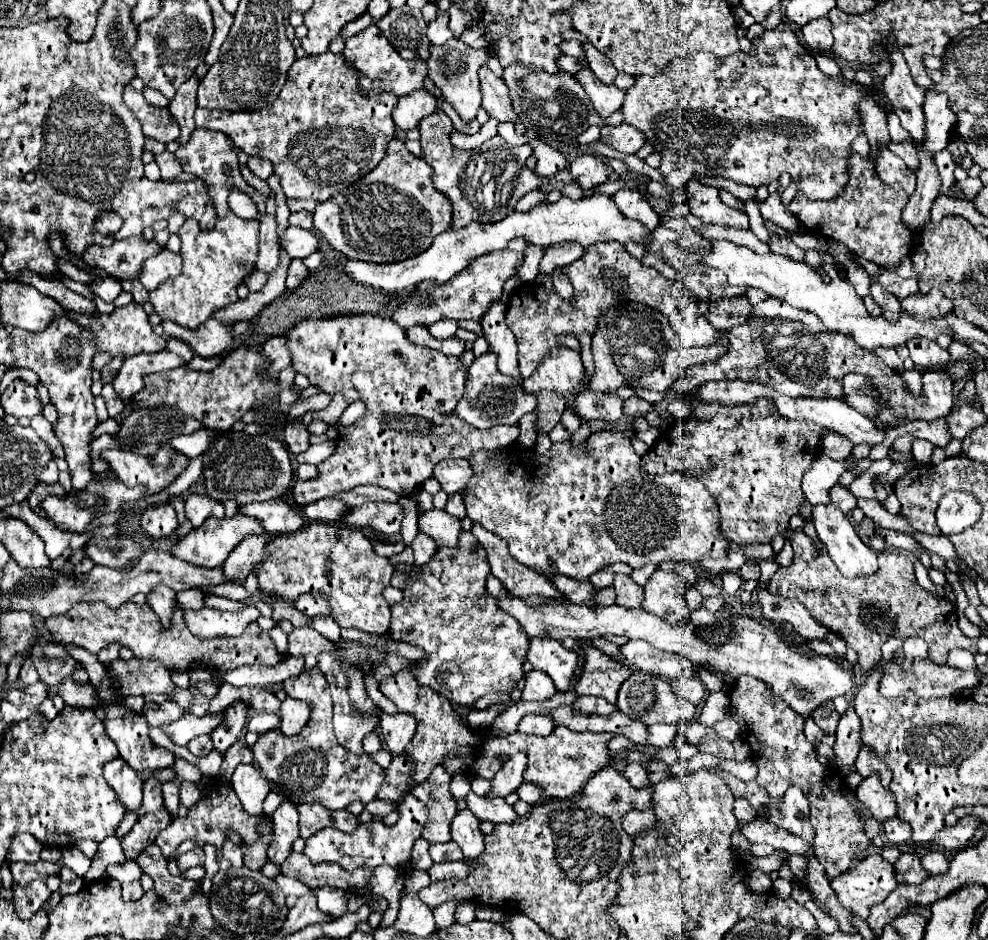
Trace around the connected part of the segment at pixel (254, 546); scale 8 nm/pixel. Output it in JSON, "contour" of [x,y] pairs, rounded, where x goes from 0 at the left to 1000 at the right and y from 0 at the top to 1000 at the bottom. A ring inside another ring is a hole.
{"contour":[[[251,569],[247,571],[239,584],[231,590],[231,595],[227,597],[225,605],[227,605],[227,614],[231,614],[231,618],[235,620],[247,620],[251,610],[255,607],[255,603],[269,590],[269,576],[271,569]]]}

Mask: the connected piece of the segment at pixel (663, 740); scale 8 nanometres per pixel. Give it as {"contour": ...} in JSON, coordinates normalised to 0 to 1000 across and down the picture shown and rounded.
{"contour":[[[666,769],[666,771],[658,771],[656,773],[656,790],[662,797],[672,797],[682,793],[682,786],[686,782],[686,771],[674,771],[674,769]]]}

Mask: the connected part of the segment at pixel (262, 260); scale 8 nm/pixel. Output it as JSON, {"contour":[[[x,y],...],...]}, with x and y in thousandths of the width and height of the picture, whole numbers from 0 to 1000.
{"contour":[[[267,227],[263,231],[263,269],[261,269],[259,286],[267,288],[269,293],[275,293],[283,282],[283,263],[281,263],[279,241],[281,241],[279,229]]]}

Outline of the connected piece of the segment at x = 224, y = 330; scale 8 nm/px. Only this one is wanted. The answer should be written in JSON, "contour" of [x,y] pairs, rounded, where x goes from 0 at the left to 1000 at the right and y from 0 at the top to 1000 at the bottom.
{"contour":[[[213,339],[198,352],[186,350],[174,341],[164,341],[164,350],[168,359],[188,363],[198,373],[198,378],[202,376],[204,380],[219,380],[235,369],[237,344],[227,344],[223,339]]]}

